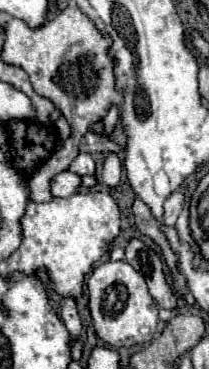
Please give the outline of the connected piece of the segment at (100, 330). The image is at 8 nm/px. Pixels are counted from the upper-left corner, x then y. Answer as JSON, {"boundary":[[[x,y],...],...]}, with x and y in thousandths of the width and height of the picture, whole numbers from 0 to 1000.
{"boundary":[[[598,705],[589,710],[493,710],[474,715],[426,759],[426,840],[445,856],[445,883],[464,911],[541,943],[627,943],[656,932],[722,927],[751,905],[751,835],[722,808],[694,753]]]}

